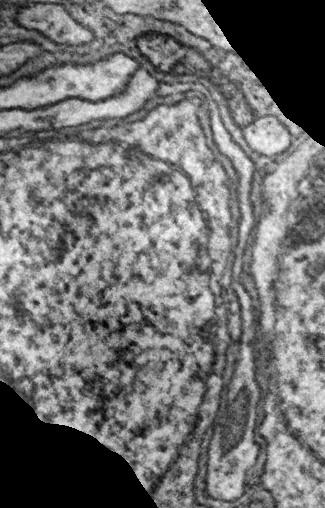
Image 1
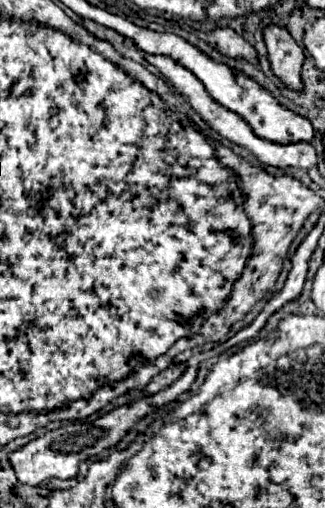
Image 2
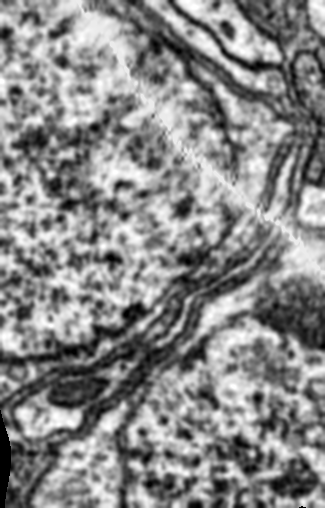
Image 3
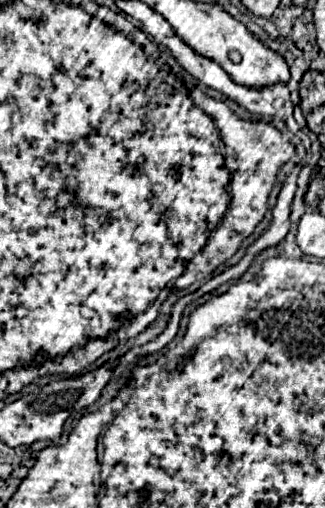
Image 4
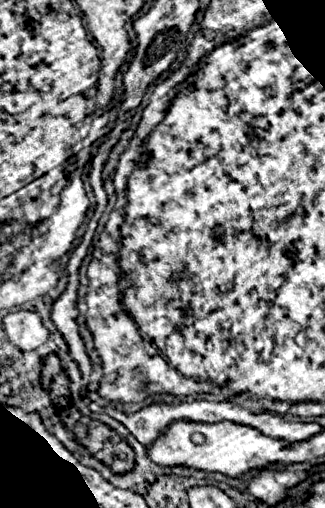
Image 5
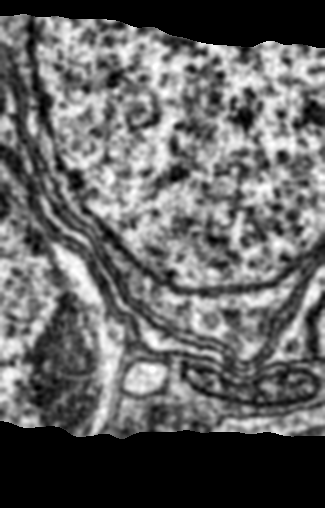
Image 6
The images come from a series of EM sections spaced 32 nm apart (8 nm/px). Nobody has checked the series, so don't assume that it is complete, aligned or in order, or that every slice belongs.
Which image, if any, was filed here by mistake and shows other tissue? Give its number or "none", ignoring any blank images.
none

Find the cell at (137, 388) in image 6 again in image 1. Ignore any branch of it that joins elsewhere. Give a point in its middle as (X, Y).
(267, 135)

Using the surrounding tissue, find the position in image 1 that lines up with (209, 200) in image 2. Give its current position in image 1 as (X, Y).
(118, 174)

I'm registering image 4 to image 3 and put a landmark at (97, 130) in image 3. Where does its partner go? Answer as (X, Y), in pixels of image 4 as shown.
(87, 138)

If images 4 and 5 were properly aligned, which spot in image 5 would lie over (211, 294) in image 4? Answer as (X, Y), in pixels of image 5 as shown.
(81, 228)

